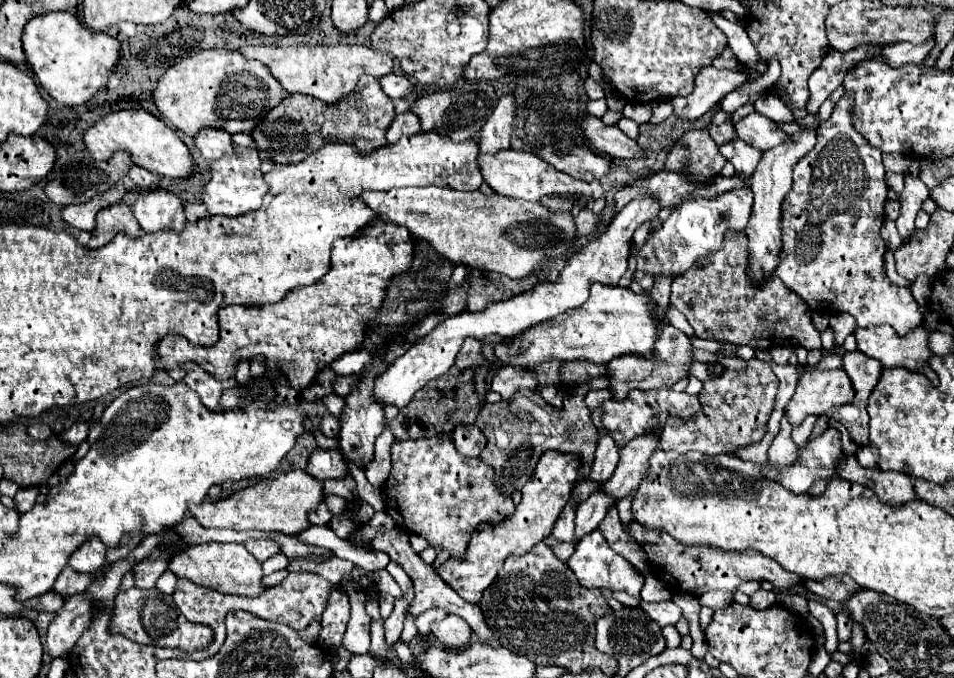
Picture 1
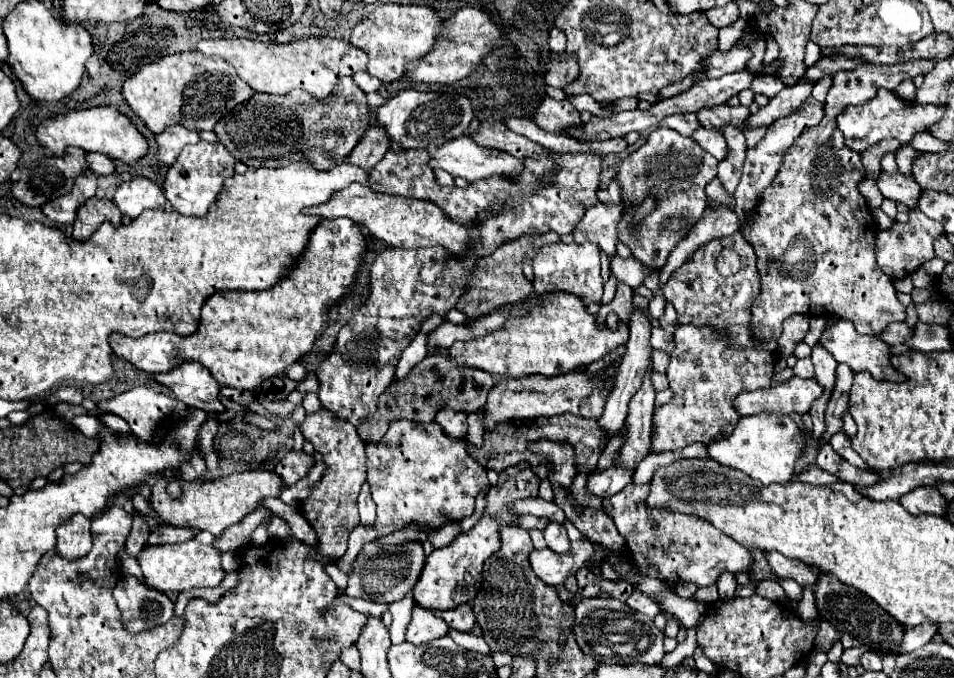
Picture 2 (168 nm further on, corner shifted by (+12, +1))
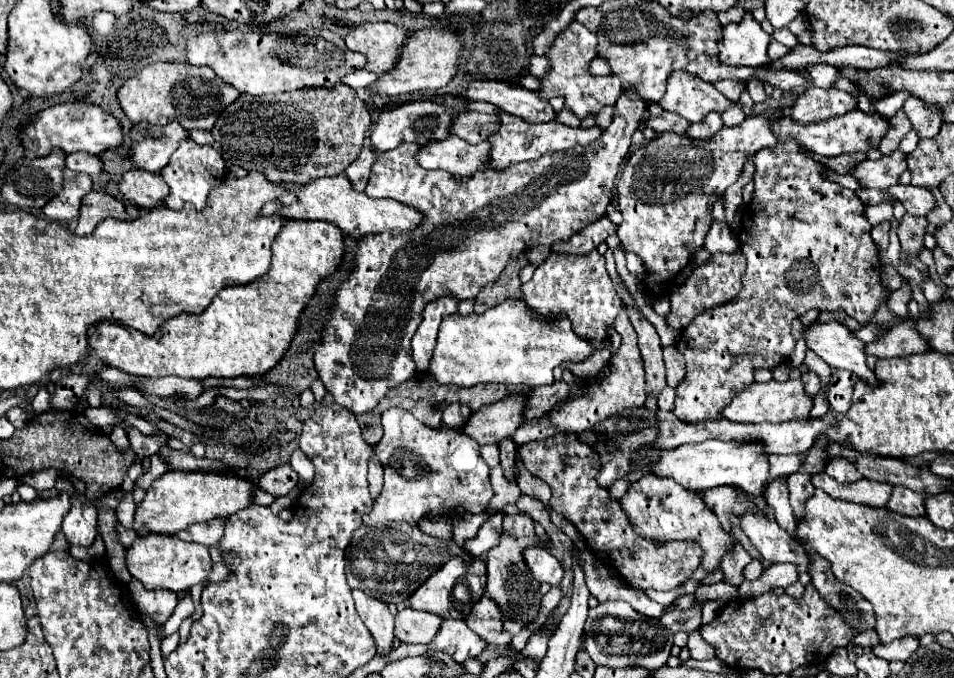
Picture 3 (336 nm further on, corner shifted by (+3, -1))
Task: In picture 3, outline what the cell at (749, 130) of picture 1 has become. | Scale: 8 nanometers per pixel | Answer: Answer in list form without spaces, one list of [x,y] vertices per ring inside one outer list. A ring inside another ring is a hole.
[[[674,70],[674,74],[670,74],[666,94],[658,104],[668,112],[680,114],[688,122],[700,122],[712,110],[722,114],[732,106],[732,102],[712,84],[706,84],[698,76],[682,70]]]

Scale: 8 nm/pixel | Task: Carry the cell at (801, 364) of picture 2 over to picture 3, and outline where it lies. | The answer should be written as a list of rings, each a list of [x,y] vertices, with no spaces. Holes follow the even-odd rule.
[[[806,372],[806,374],[802,374],[802,384],[804,384],[804,390],[814,398],[816,394],[818,394],[818,390],[820,390],[820,380],[818,380],[818,376],[814,374],[814,372]]]

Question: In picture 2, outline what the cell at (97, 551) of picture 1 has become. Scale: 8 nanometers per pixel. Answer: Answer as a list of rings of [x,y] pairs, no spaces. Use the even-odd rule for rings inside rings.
[[[77,514],[69,522],[57,528],[57,552],[65,556],[65,560],[79,560],[89,554],[91,544],[91,520]]]

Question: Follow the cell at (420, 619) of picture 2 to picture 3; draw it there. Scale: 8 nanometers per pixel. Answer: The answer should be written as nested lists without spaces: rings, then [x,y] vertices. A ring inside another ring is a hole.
[[[408,606],[396,614],[394,636],[404,644],[428,644],[438,634],[440,624],[440,616],[418,612]]]

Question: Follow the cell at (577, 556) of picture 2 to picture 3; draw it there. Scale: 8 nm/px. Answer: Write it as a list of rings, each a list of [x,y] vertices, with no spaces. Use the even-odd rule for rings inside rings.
[[[526,548],[524,550],[524,562],[538,582],[546,582],[550,586],[556,586],[556,584],[560,584],[560,580],[564,576],[560,562],[554,556],[550,556],[548,550]]]

